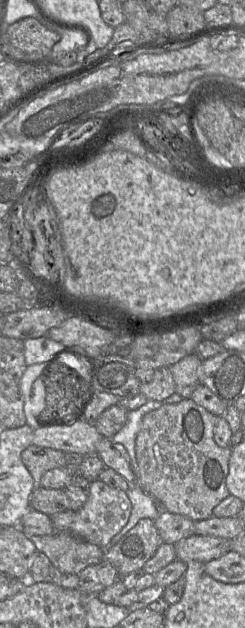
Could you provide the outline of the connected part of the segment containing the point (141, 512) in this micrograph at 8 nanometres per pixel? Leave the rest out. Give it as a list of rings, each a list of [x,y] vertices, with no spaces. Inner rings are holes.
[[[129,484],[126,493],[131,503],[131,513],[126,525],[111,538],[108,548],[113,547],[139,520],[149,518],[155,521],[161,511],[161,506],[154,498],[145,493],[138,485]]]

